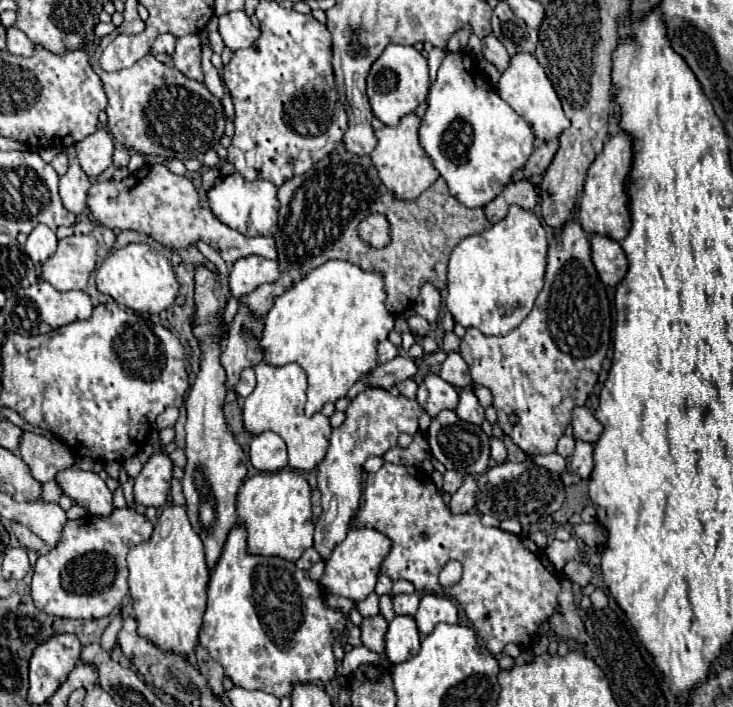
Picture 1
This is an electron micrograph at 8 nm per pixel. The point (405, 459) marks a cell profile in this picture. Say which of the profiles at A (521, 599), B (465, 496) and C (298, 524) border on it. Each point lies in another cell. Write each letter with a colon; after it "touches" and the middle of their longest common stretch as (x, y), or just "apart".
A: touches (401, 464)
B: apart
C: apart

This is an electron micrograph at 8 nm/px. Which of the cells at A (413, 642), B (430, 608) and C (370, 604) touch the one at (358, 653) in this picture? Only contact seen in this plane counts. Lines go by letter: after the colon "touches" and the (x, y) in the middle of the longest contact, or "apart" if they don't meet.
A: touches (387, 658)
B: apart
C: apart

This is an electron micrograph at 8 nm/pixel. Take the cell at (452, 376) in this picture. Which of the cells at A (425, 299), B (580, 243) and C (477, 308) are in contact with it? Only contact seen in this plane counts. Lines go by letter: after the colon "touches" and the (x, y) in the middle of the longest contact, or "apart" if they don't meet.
A: apart
B: touches (468, 367)
C: apart

